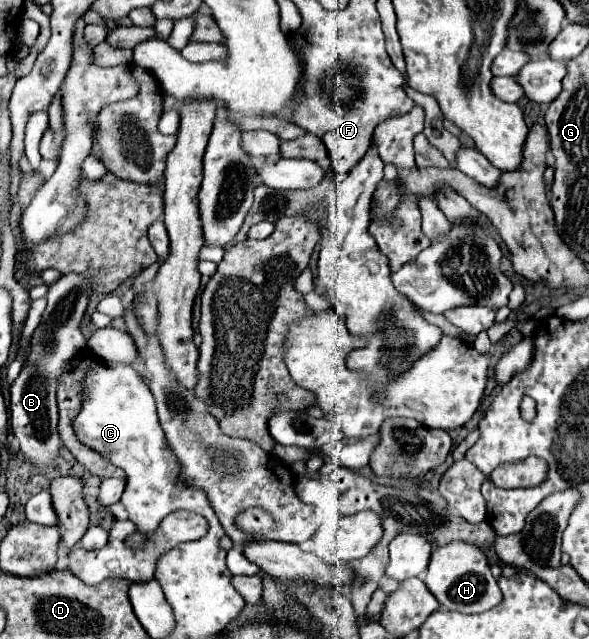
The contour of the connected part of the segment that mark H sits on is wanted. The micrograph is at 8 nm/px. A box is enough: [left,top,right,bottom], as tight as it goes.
[425,543,503,613]

